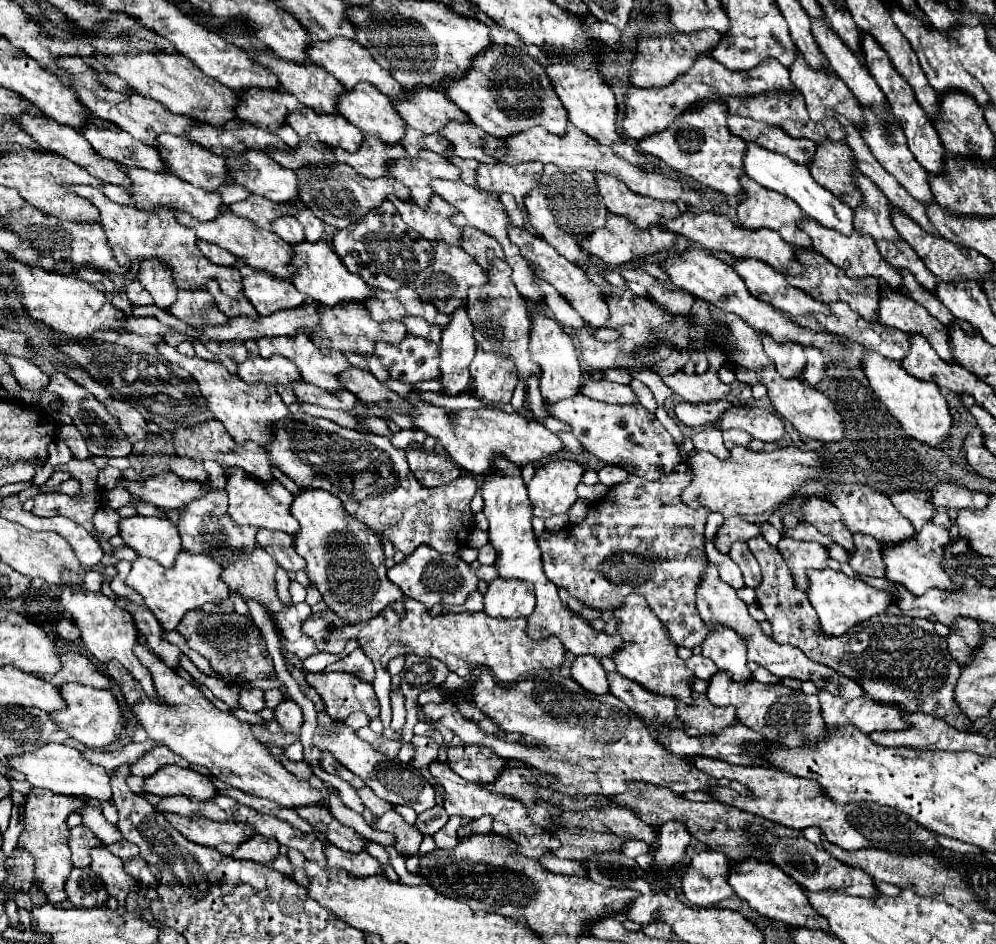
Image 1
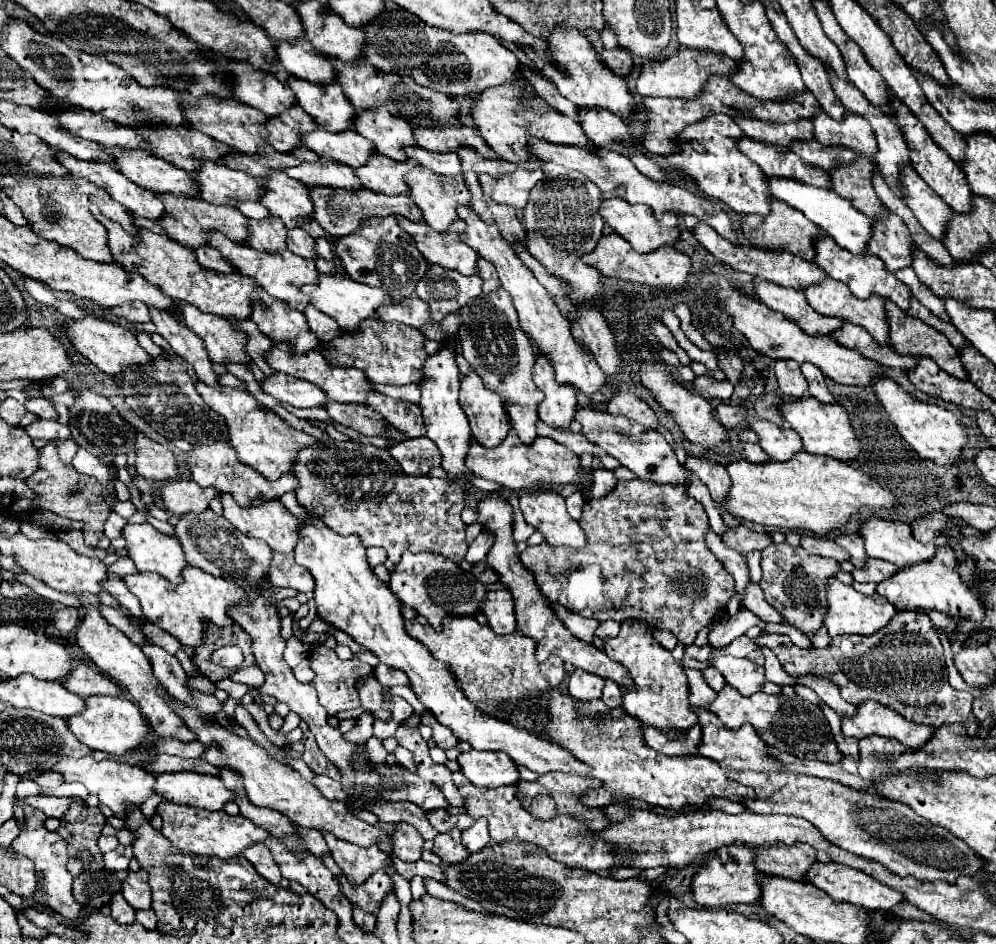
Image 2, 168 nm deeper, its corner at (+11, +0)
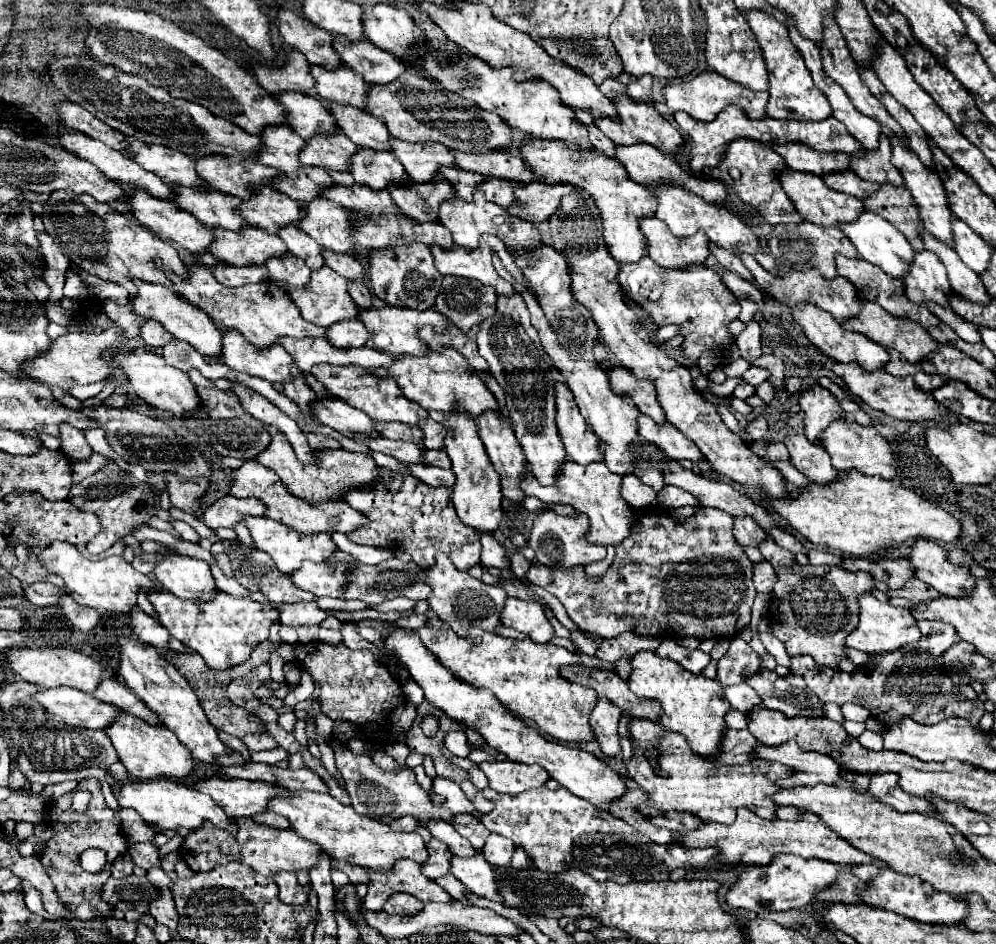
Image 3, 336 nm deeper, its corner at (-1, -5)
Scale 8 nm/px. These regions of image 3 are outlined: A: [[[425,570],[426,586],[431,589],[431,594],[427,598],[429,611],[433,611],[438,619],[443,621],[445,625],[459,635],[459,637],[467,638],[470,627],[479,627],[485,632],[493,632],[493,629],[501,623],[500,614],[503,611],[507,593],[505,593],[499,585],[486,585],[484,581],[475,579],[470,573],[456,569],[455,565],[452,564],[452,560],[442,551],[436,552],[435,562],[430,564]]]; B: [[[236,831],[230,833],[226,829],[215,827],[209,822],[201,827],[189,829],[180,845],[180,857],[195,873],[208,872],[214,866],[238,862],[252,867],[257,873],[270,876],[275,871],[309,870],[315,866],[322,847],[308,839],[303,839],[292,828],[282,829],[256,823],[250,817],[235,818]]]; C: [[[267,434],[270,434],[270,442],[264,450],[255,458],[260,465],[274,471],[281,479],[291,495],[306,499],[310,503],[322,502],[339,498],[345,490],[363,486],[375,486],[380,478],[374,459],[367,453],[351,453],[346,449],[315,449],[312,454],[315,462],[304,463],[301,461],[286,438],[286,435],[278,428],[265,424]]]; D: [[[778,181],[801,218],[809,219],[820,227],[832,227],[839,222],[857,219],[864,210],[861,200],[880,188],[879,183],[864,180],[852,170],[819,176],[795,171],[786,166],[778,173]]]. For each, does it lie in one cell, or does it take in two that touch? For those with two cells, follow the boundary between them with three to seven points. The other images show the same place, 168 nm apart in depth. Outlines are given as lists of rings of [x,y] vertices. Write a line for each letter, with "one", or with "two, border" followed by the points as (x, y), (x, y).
A: one
B: one
C: one
D: two, border (821, 176), (822, 180), (831, 188), (853, 194), (860, 200)

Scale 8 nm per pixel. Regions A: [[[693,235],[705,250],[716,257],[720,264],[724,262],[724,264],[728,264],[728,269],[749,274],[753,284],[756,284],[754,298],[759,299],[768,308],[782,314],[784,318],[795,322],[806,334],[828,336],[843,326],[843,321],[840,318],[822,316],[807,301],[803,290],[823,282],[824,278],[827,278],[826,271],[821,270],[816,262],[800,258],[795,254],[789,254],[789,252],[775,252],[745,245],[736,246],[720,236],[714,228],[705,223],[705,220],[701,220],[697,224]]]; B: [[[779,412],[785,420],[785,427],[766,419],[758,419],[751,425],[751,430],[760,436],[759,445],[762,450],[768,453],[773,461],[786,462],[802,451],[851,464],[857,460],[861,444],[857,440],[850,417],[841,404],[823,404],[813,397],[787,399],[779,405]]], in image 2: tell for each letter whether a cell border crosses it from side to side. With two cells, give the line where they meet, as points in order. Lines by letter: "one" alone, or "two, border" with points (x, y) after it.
A: two, border (753, 280), (760, 278), (802, 291)
B: two, border (786, 426), (789, 426), (798, 434), (805, 450)

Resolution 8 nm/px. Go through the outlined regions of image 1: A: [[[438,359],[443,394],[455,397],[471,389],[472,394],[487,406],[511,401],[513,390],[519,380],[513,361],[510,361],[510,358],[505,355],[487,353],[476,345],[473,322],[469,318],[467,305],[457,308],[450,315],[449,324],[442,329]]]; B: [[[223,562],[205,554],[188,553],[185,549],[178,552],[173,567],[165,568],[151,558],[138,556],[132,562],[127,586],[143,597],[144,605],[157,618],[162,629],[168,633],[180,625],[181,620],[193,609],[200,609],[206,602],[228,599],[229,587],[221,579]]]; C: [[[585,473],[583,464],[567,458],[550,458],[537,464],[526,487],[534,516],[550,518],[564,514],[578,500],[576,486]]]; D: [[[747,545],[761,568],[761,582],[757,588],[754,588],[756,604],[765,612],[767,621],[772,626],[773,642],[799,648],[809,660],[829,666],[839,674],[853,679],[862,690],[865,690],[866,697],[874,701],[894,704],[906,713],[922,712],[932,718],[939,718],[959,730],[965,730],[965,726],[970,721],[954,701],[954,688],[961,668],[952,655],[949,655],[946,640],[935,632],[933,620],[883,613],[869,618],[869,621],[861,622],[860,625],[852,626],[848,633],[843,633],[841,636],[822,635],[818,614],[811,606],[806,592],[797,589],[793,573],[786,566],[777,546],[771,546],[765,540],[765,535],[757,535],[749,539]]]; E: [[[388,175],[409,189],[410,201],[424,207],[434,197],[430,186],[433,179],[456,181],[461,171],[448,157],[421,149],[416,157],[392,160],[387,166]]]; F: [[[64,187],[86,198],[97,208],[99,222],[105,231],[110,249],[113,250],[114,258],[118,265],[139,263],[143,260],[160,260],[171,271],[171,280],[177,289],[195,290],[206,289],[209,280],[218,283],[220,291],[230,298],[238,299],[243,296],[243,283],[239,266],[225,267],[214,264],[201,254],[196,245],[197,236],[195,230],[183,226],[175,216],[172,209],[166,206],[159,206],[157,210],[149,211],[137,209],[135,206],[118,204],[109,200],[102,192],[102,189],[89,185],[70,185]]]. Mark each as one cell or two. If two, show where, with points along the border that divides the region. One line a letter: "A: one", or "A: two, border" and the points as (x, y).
A: two, border (477, 346), (468, 366), (471, 380), (469, 386), (471, 388)
B: one
C: one
D: one
E: one
F: one

